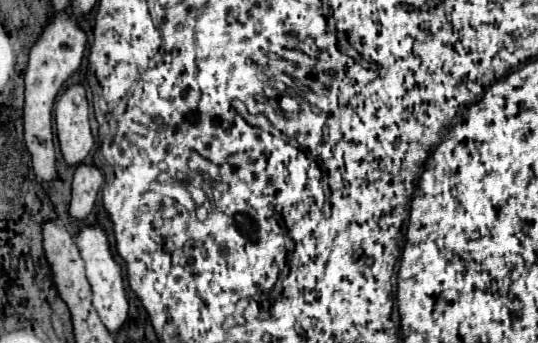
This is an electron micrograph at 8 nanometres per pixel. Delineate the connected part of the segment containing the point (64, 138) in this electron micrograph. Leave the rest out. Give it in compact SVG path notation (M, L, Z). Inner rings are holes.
M77 83L63 91L55 105L55 125L63 161L67 165L83 163L93 147L93 135L89 129L89 105L83 85Z

